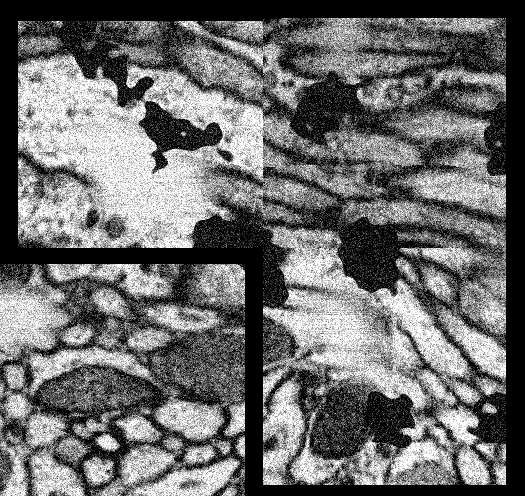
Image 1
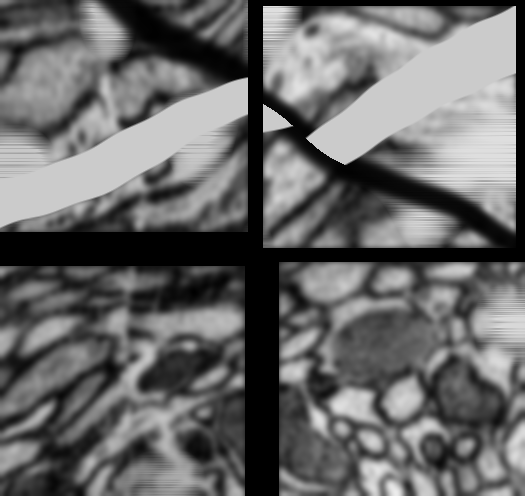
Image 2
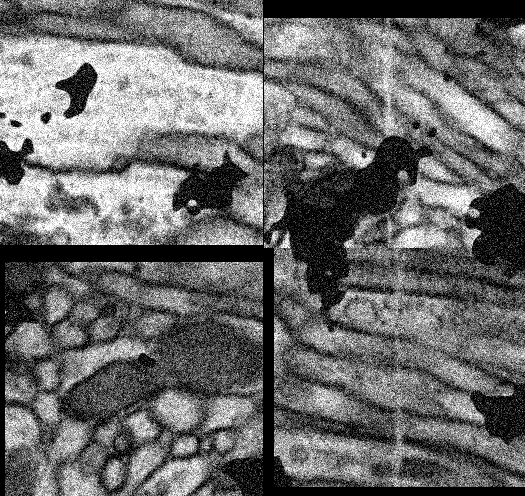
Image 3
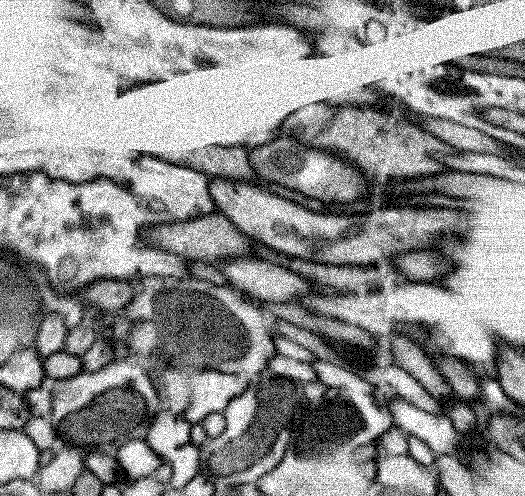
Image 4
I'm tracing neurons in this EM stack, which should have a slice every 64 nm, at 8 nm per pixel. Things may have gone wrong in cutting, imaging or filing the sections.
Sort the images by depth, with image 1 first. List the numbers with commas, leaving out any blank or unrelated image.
1, 3, 4, 2

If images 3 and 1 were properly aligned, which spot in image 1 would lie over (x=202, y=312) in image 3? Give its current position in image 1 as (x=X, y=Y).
(x=199, y=326)

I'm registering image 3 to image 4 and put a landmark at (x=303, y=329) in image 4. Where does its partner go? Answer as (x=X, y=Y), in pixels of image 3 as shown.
(x=306, y=84)

